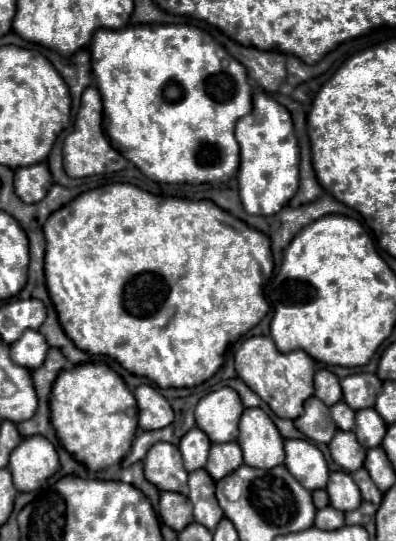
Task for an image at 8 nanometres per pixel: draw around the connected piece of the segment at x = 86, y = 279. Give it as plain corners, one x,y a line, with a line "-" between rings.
112,183
86,191
68,205
64,205
62,209
54,211
44,223
44,235
46,235
46,255
44,255
46,289
52,297
64,333
72,339
72,343
78,349
90,355
106,355
110,359
116,359
126,371
138,377
146,377
158,387
196,387
206,379
210,379
224,363
228,347
236,343
242,335
246,335
268,313
268,303
264,299
262,289
274,271
270,241
264,233
248,227
244,221
232,217
228,211
220,209
212,201
158,197
130,183

